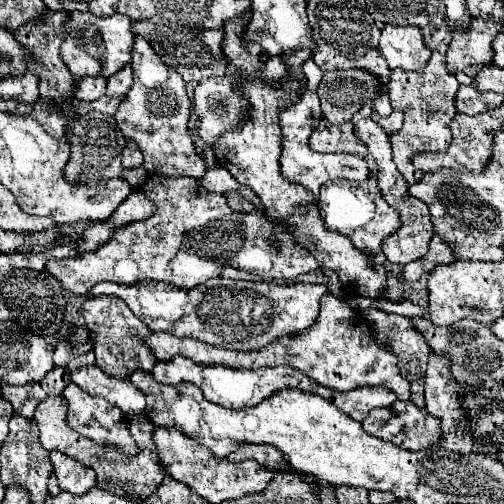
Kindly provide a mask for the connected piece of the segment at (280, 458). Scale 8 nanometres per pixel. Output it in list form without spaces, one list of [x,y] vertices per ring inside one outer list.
[[[250,444],[250,446],[244,446],[236,452],[232,452],[228,456],[230,462],[244,462],[244,460],[256,460],[260,466],[264,468],[270,468],[272,472],[290,472],[290,464],[288,460],[284,458],[284,454],[272,446],[256,446],[256,444]]]

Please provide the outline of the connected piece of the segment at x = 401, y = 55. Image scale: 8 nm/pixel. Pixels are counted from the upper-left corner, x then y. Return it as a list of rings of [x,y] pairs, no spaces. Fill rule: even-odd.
[[[386,24],[382,28],[378,48],[392,70],[420,70],[430,60],[430,48],[424,44],[424,36],[418,26]]]

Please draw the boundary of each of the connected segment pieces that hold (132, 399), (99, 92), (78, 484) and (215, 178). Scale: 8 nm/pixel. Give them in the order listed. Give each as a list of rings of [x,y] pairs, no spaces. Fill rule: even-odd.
[[[96,366],[78,368],[74,372],[74,384],[90,396],[104,398],[110,404],[118,406],[124,416],[142,414],[146,408],[144,394],[130,380],[116,380],[114,376],[108,376]]]
[[[84,76],[76,84],[78,100],[96,100],[106,94],[106,76]]]
[[[52,450],[50,452],[50,460],[54,466],[54,472],[58,476],[60,488],[70,492],[70,494],[84,494],[88,492],[88,488],[96,486],[96,472],[88,466],[84,466],[82,462]]]
[[[212,168],[212,170],[206,170],[206,174],[202,176],[202,186],[208,188],[210,192],[216,192],[216,194],[226,194],[228,190],[234,190],[234,192],[240,192],[246,200],[253,203],[255,208],[264,211],[263,205],[256,196],[256,194],[250,190],[248,186],[242,186],[238,180],[234,180],[234,176],[226,170],[226,168]]]

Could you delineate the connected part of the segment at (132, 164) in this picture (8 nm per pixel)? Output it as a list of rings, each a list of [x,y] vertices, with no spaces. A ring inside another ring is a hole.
[[[126,144],[124,158],[122,158],[122,168],[124,170],[132,170],[132,168],[138,168],[140,164],[142,164],[142,154],[136,148],[136,144]]]

